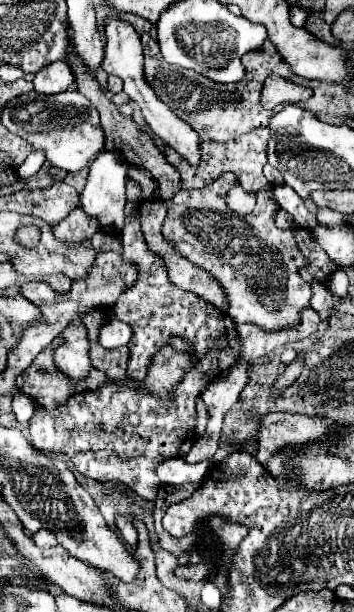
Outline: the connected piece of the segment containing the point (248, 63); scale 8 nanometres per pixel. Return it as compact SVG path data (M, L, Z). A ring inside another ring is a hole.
M143 35L143 55L145 55L145 79L149 79L149 85L155 89L157 97L173 109L175 115L185 119L203 141L231 141L241 137L243 133L249 133L257 129L259 125L269 123L269 119L253 119L253 111L261 111L261 87L263 79L271 73L283 75L291 81L303 81L299 75L295 75L289 65L283 61L279 51L271 41L265 41L257 51L249 51L249 55L243 55L243 67L245 77L237 83L215 83L209 77L203 77L195 71L185 71L183 67L173 67L165 63L161 57L161 51L157 47L157 41L153 41L149 35Z

